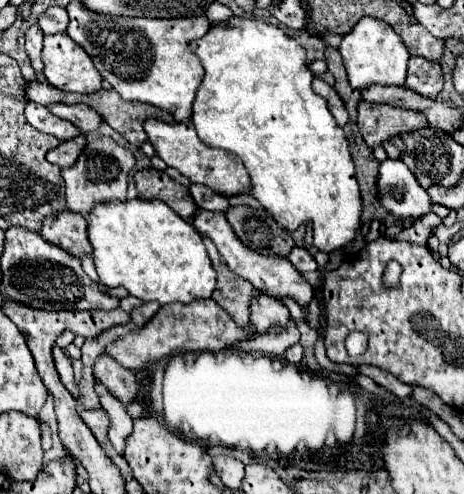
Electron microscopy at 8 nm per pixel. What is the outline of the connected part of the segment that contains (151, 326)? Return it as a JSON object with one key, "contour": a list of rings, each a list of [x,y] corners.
{"contour":[[[211,298],[207,300],[195,300],[191,304],[167,304],[161,306],[159,312],[137,332],[129,332],[127,336],[115,340],[105,348],[109,356],[113,356],[121,366],[129,370],[141,370],[149,362],[157,362],[163,356],[175,354],[175,352],[219,352],[229,350],[235,344],[249,340],[251,336],[257,336],[255,326],[245,324],[239,326],[231,316]]]}

